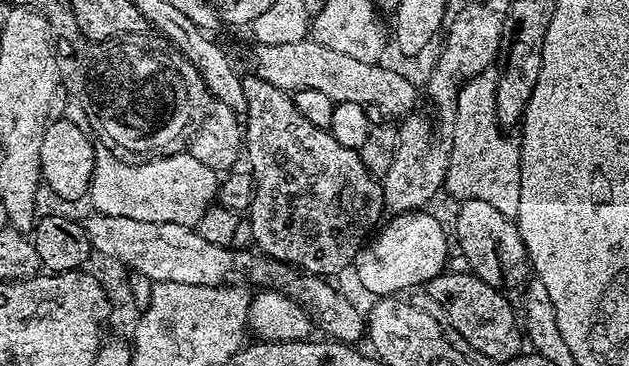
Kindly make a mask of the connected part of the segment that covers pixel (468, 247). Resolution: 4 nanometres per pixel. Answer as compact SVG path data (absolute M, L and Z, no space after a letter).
M463 201L457 206L458 214L454 217L454 233L452 229L452 237L458 240L458 249L462 252L462 257L467 261L469 272L475 273L480 279L484 279L484 283L488 283L488 287L499 290L507 295L521 294L527 288L526 276L529 278L532 273L530 258L526 255L524 247L524 239L518 230L517 220L507 218L502 219L495 209L490 209L486 204L477 201Z

